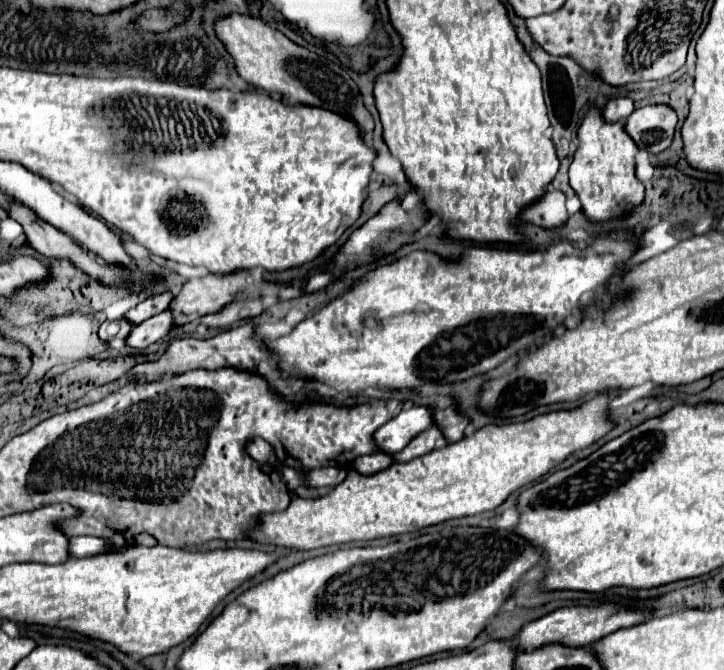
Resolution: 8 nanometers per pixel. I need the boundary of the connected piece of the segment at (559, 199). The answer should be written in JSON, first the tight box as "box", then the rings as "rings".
{"box":[520,189,570,229],"rings":[[[550,189],[544,199],[540,199],[540,203],[534,203],[532,207],[524,209],[520,213],[522,223],[530,223],[536,227],[544,227],[544,229],[556,229],[568,223],[570,213],[566,211],[566,197],[564,193]]]}

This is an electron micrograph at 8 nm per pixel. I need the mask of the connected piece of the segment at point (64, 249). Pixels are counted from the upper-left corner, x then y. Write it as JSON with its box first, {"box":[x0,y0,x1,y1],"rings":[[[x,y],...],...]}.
{"box":[6,197,126,285],"rings":[[[6,197],[6,211],[8,211],[8,215],[12,217],[12,219],[16,219],[22,227],[24,227],[24,235],[26,235],[26,241],[38,251],[38,253],[42,253],[44,257],[48,257],[48,259],[56,259],[56,257],[66,257],[66,259],[72,259],[72,263],[76,265],[76,267],[80,267],[82,271],[86,271],[88,275],[92,275],[92,277],[96,277],[96,279],[100,279],[100,281],[104,281],[104,283],[108,283],[108,285],[114,285],[114,283],[124,283],[124,275],[126,275],[126,269],[124,267],[108,267],[108,265],[100,265],[98,261],[96,261],[96,255],[88,255],[78,243],[74,243],[74,239],[70,239],[70,237],[66,237],[62,231],[58,231],[56,227],[52,227],[52,225],[48,225],[48,223],[44,223],[42,219],[38,219],[26,205],[22,205],[22,203],[18,203],[18,201],[14,201],[14,199],[10,199],[10,197]]]}

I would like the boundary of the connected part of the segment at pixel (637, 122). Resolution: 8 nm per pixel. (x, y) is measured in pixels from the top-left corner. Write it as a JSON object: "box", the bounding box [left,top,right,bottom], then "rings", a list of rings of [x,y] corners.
{"box":[624,105,676,153],"rings":[[[648,105],[636,109],[624,123],[624,131],[632,137],[638,149],[662,153],[672,143],[676,113],[666,105]]]}

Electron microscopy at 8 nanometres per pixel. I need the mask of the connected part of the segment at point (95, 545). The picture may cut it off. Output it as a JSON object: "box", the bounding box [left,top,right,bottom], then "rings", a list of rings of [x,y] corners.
{"box":[68,537,104,557],"rings":[[[72,537],[68,541],[68,555],[70,557],[92,557],[104,549],[104,541],[98,537]]]}

